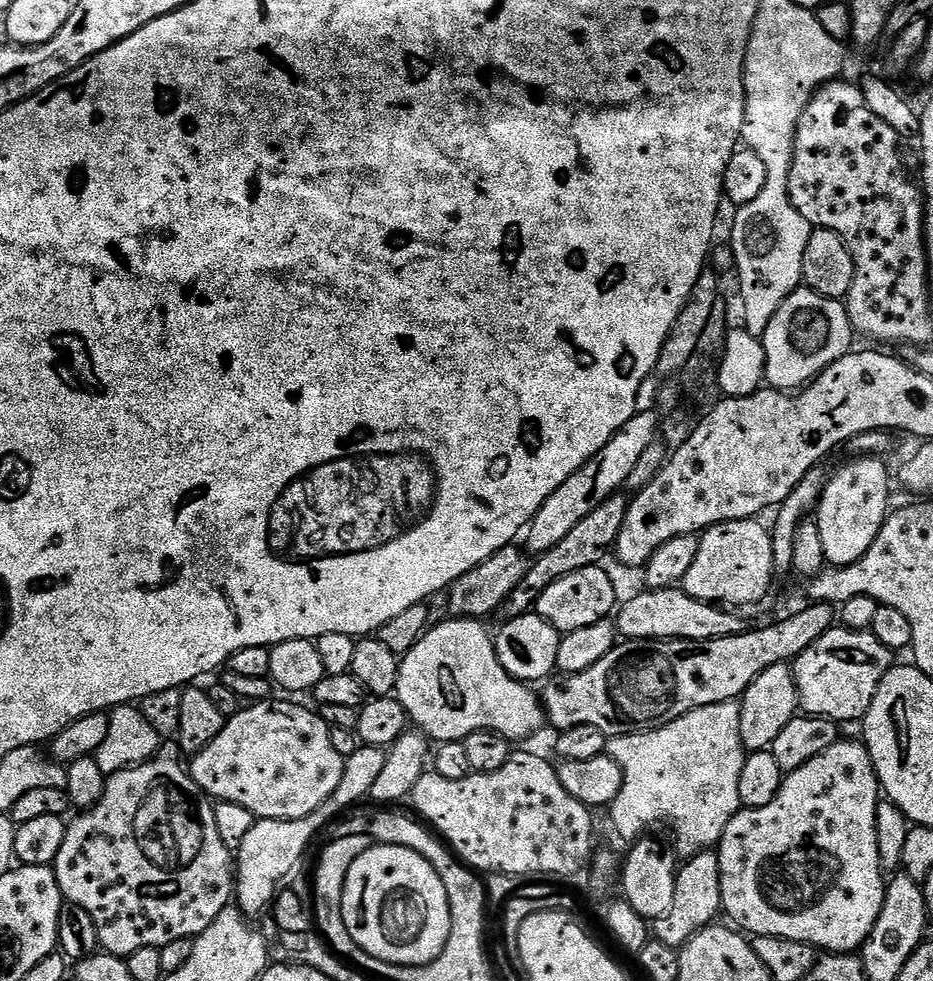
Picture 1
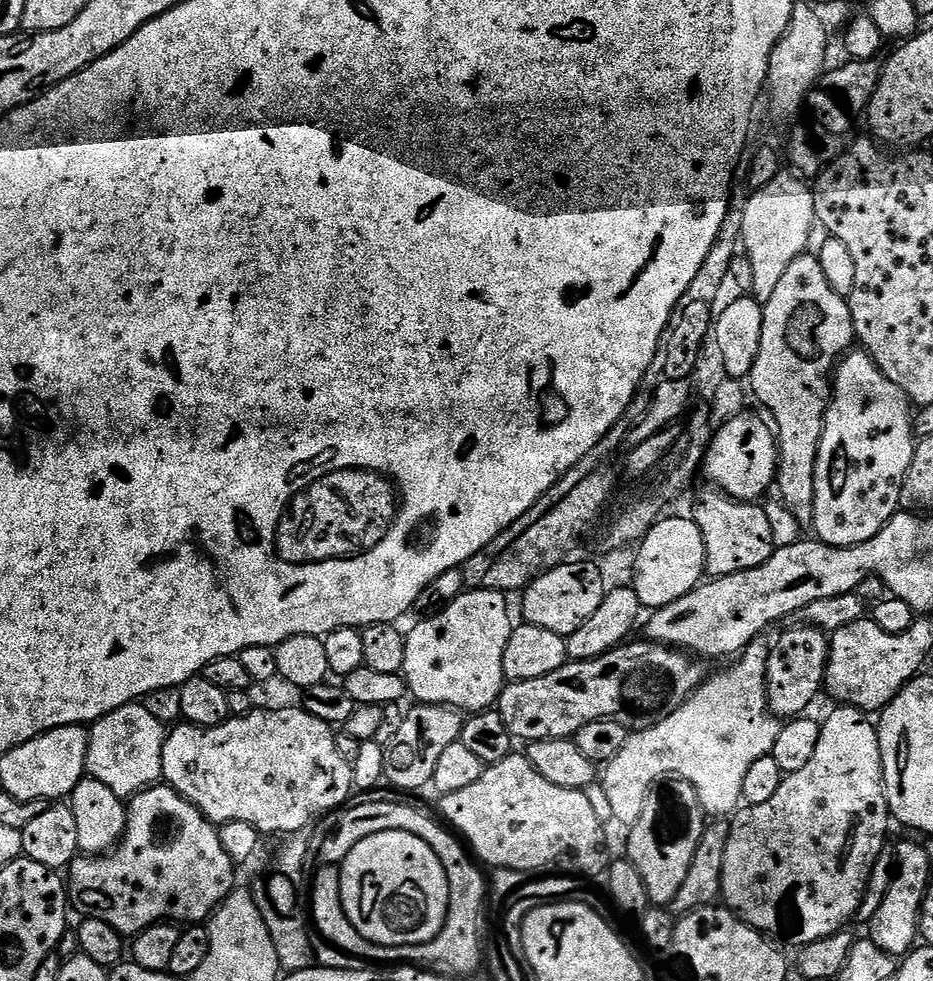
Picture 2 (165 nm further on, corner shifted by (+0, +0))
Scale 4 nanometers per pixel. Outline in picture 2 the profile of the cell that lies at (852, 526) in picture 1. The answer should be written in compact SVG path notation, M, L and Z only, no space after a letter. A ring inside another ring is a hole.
M863 350L849 351L834 368L834 379L830 384L828 412L824 416L824 433L818 446L818 462L816 463L816 477L814 478L814 490L816 491L814 494L815 535L825 544L832 544L835 548L849 548L874 538L874 534L878 534L878 530L882 530L882 526L886 526L886 522L890 522L890 518L895 516L900 508L902 482L906 470L910 470L910 462L914 458L917 443L917 437L914 435L914 408L906 393L898 390L898 386L894 386L894 382L890 382L890 378L886 378L886 374L882 374L882 370L878 370L878 366L868 357L867 352Z

